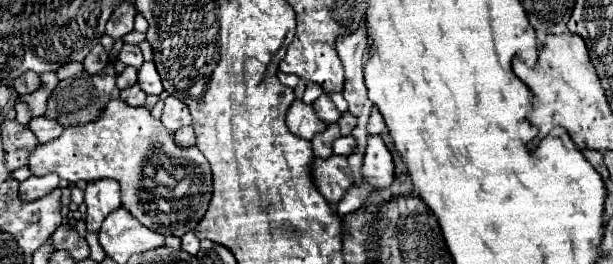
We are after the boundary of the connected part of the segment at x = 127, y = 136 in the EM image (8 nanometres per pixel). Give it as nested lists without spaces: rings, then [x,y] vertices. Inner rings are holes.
[[[110,100],[108,108],[98,116],[98,120],[76,126],[76,128],[64,128],[62,136],[38,144],[34,152],[28,158],[28,168],[34,176],[44,176],[48,172],[56,172],[60,178],[68,182],[78,180],[100,180],[100,178],[112,178],[120,184],[122,194],[122,206],[144,226],[148,226],[154,232],[160,232],[162,236],[184,236],[186,232],[194,230],[194,224],[202,218],[202,212],[206,212],[210,202],[210,188],[212,188],[212,176],[210,166],[206,164],[206,158],[196,148],[182,148],[174,142],[174,132],[164,128],[160,120],[156,120],[150,110],[128,106],[122,100]],[[170,198],[178,198],[178,204],[170,204]]]

